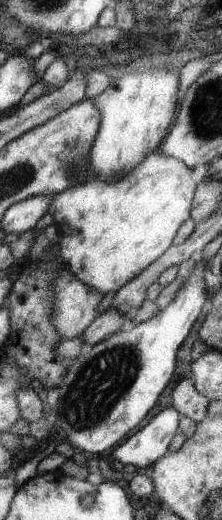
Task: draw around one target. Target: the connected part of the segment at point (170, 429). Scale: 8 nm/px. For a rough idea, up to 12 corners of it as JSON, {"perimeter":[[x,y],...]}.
{"perimeter":[[170,405],[113,449],[125,466],[147,470],[167,453],[181,415]]}

